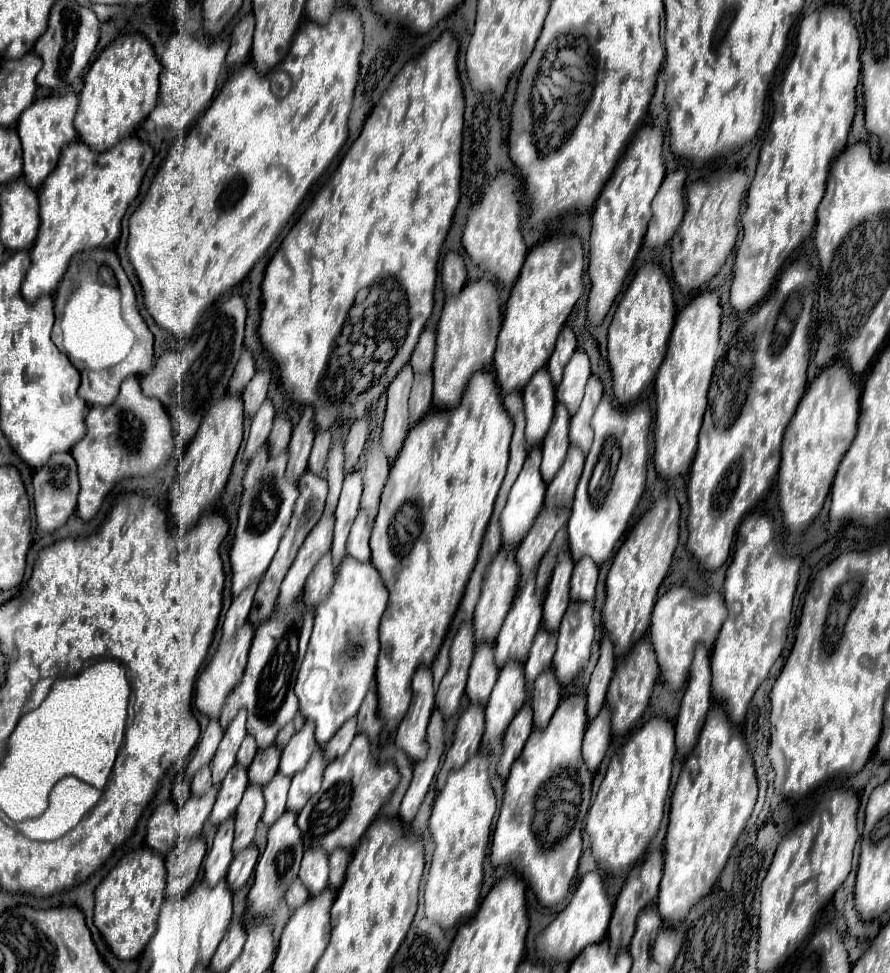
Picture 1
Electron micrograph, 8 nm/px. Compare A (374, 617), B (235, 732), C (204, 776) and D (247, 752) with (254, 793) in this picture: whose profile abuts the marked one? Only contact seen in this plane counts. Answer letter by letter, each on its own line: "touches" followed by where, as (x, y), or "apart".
A: apart
B: apart
C: apart
D: apart

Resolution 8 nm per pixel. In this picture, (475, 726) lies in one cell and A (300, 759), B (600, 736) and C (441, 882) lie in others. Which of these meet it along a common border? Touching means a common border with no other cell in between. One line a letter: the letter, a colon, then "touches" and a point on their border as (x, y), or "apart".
A: apart
B: apart
C: touches (445, 780)

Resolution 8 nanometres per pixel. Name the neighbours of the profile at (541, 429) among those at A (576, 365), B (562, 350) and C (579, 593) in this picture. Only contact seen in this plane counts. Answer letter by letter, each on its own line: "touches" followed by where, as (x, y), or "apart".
A: touches (555, 394)
B: touches (550, 376)
C: apart

